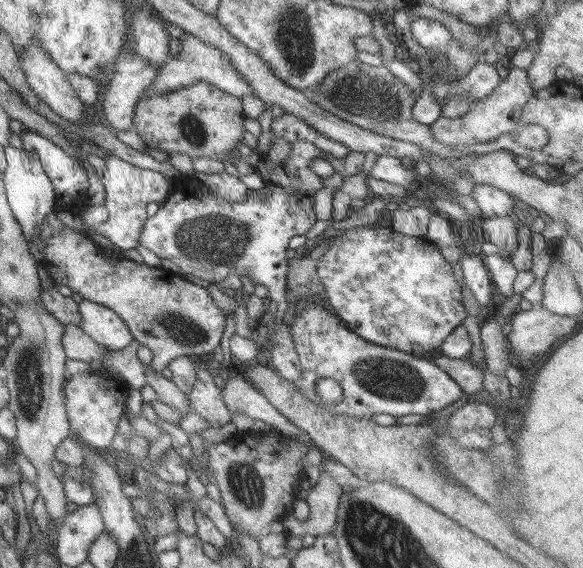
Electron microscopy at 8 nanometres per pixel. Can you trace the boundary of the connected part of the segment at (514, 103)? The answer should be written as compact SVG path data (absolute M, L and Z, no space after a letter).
M509 65L508 77L499 81L499 85L486 98L473 101L471 109L460 118L438 118L430 126L434 139L446 147L470 147L478 143L492 141L498 135L510 133L510 136L524 148L540 150L549 141L549 132L545 125L525 124L520 120L521 112L528 99L535 93L535 90L528 82L526 70Z

